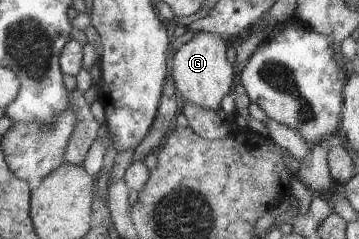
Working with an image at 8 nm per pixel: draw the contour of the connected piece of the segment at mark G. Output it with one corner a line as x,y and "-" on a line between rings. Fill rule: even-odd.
200,31
176,51
171,75
183,104
190,102
206,110
220,110
224,96
230,93
239,81
239,77
234,74
231,51
225,41
226,38
218,32

